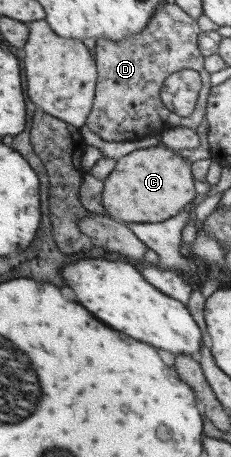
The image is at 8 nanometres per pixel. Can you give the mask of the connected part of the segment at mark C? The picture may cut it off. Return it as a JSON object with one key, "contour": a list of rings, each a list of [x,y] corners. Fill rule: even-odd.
{"contour":[[[166,147],[134,150],[122,156],[108,178],[102,182],[101,201],[104,210],[112,216],[118,216],[122,223],[157,223],[178,214],[188,206],[197,193],[194,192],[194,180],[190,172],[190,162],[174,154]],[[196,194],[196,196],[194,196]]]}

